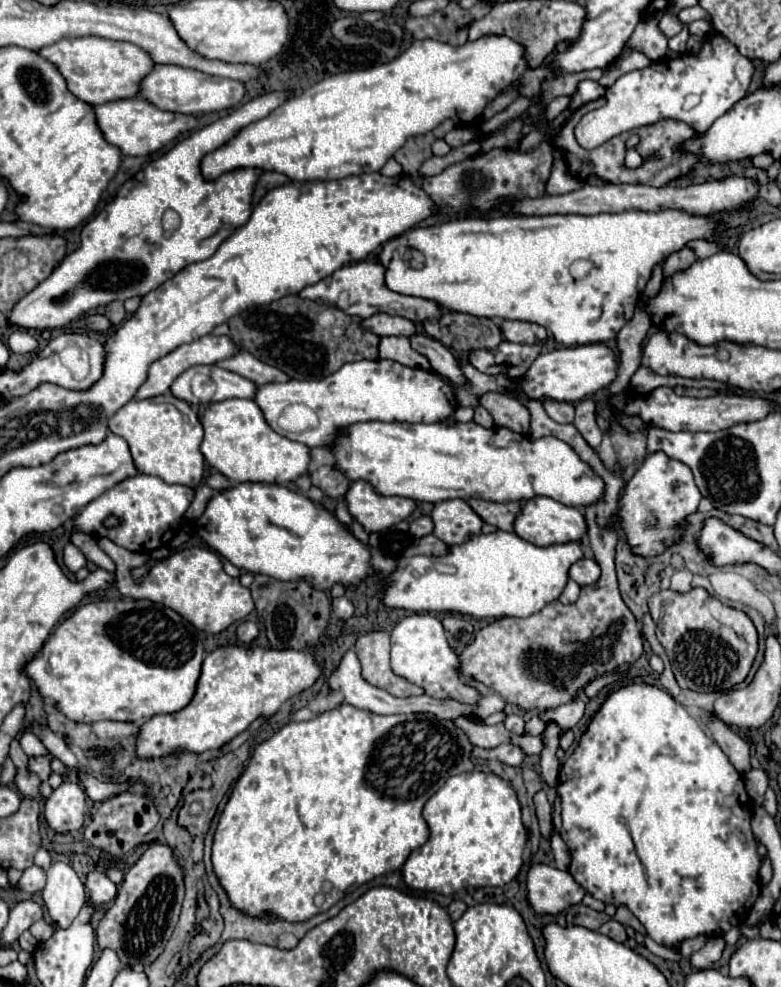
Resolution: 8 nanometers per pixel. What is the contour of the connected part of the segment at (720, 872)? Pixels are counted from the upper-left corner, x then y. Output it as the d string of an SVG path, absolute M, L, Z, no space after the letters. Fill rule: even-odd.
M633 683L613 691L603 701L599 711L593 715L587 731L581 735L573 753L563 761L559 769L557 797L561 799L561 817L563 817L563 827L559 833L571 853L569 873L573 873L575 881L581 883L583 889L591 893L595 899L603 903L613 903L613 905L627 905L633 911L633 915L643 923L645 931L655 943L673 949L677 943L697 935L707 935L707 937L723 935L731 927L737 927L739 923L743 923L749 909L757 901L759 897L757 877L759 877L761 859L757 853L757 841L749 825L751 799L745 791L743 779L733 769L733 765L729 763L725 753L719 749L719 745L685 711L685 707L679 705L665 689L659 689L655 685L645 685L645 683Z

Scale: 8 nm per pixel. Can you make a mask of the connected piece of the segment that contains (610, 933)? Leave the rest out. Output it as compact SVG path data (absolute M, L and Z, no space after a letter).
M607 921L605 925L601 925L599 927L599 931L603 933L603 935L607 935L607 937L611 937L611 939L615 939L615 941L619 941L619 943L625 943L625 939L627 939L627 933L625 933L625 927L621 925L621 923L617 923L617 921Z

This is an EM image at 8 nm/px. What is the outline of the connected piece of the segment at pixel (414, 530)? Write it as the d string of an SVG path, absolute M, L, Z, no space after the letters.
M419 517L419 519L411 521L409 533L413 537L425 537L425 535L433 533L433 521L431 521L431 517Z

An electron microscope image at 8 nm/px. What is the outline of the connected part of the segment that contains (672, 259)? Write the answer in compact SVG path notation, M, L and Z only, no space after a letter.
M683 247L683 249L679 249L677 253L671 253L671 255L667 257L667 261L665 261L665 269L663 269L665 277L669 277L669 275L673 275L673 273L677 273L677 271L687 269L695 259L697 259L697 257L695 257L695 251L693 251L691 247Z

